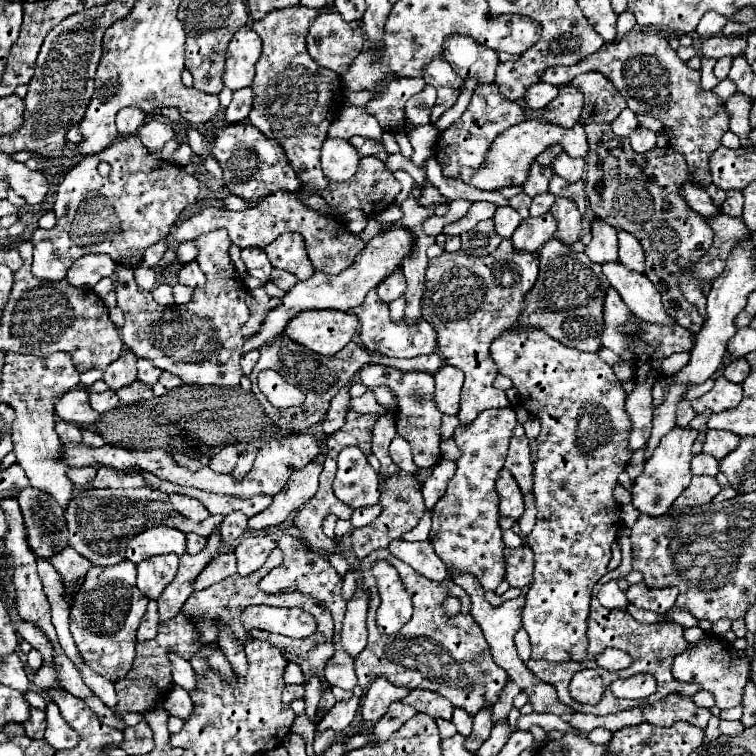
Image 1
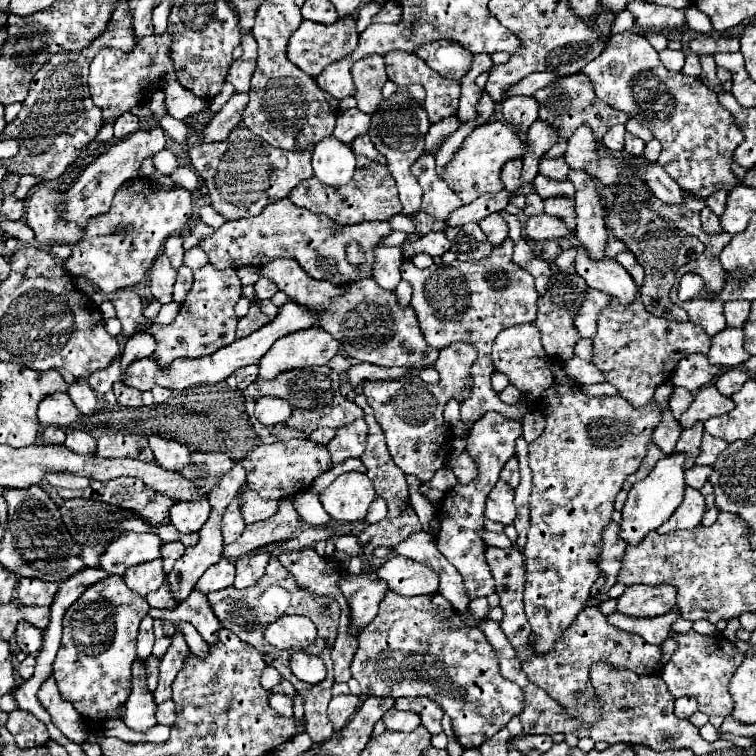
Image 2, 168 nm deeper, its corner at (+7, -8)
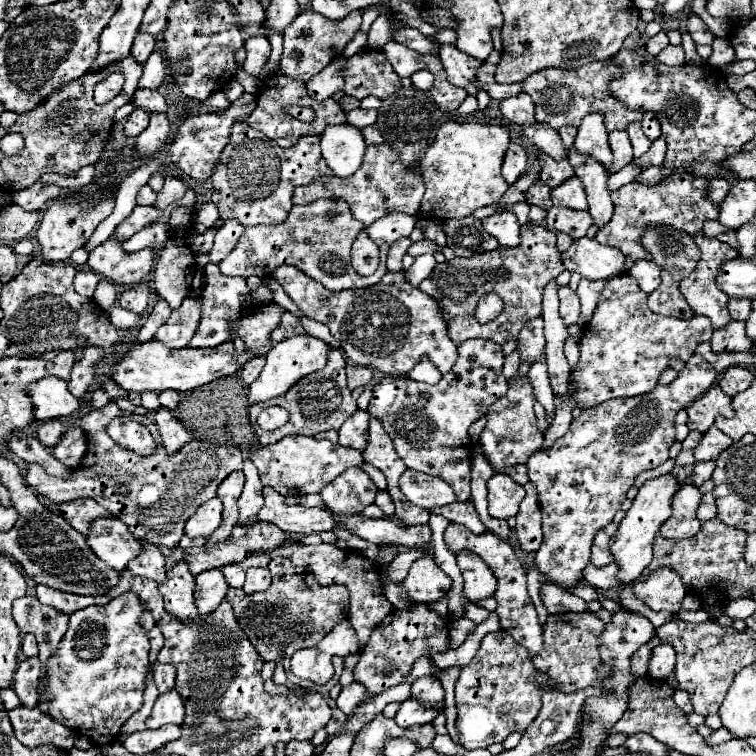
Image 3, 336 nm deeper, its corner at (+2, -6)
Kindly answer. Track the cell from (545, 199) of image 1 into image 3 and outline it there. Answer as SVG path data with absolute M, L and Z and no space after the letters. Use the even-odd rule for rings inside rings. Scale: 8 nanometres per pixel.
M536 181L530 189L528 189L528 195L526 195L526 203L528 205L536 205L536 207L542 207L542 209L550 209L552 207L552 201L550 201L550 187L542 181Z

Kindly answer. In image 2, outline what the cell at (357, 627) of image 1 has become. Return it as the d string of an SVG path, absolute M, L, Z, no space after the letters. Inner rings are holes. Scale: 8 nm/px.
M375 573L371 575L341 575L339 589L347 599L349 605L349 635L357 637L363 627L367 627L369 621L375 619L379 601L383 599L383 593L387 591L387 583L379 579Z

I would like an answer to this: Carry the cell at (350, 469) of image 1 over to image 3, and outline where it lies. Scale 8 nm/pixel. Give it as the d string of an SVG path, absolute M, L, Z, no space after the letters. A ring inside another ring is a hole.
M352 467L340 473L332 483L320 491L324 505L336 513L360 513L364 507L374 503L378 489L360 467Z

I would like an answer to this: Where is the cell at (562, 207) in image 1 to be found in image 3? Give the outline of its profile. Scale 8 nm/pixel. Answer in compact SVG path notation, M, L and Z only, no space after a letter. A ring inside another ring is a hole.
M574 175L572 179L564 181L560 187L552 189L552 203L564 205L564 207L570 207L570 209L588 209L586 193L584 193L580 179Z

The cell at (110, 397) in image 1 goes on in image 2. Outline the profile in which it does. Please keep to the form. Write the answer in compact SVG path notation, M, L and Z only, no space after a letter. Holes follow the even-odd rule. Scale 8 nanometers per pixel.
M73 383L67 393L69 393L69 397L73 399L75 407L77 407L83 415L93 415L93 413L95 413L95 403L97 403L97 399L95 399L93 389L91 389L87 383Z

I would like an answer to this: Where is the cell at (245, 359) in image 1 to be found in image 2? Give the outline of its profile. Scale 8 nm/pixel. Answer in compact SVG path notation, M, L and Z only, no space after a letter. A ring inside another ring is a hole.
M247 365L247 367L241 367L235 371L235 377L237 377L237 387L239 389L245 389L247 385L251 385L255 379L257 379L257 365Z

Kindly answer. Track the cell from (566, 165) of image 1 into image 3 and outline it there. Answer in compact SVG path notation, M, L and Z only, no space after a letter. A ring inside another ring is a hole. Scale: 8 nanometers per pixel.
M534 123L530 127L524 127L522 131L536 149L548 153L552 159L564 159L566 157L568 151L564 149L558 131L554 131L546 123Z

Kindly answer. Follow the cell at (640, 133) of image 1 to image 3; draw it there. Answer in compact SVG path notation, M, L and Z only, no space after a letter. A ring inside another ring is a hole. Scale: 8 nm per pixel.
M640 121L630 123L628 129L626 129L626 133L630 135L630 141L632 141L632 147L634 147L634 157L642 157L650 149L652 141L644 135L644 131L640 127Z

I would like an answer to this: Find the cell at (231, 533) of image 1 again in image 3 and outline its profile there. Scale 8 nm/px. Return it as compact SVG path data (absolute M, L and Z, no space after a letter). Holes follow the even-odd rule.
M250 459L244 461L244 475L246 475L246 483L244 483L244 491L238 499L238 509L240 509L240 521L250 519L252 515L256 515L260 511L260 507L264 505L264 497L262 497L262 481L258 477L258 469L254 467L254 463Z

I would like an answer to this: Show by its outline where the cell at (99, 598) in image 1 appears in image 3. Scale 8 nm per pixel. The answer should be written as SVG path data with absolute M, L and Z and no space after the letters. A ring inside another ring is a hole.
M124 593L118 595L108 605L86 607L70 615L70 627L58 645L56 653L46 663L46 689L38 689L38 709L52 717L54 721L66 725L80 735L86 735L96 747L104 747L118 739L120 727L142 707L142 695L146 689L146 675L150 671L148 651L150 643L146 631L138 623L140 615L146 609L142 607L138 595Z

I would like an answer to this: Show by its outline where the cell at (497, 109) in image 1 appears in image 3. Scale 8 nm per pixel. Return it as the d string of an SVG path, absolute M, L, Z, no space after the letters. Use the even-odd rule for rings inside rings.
M444 45L438 53L446 73L448 73L448 81L456 87L464 87L470 95L476 95L478 89L472 85L472 79L476 77L478 67L482 65L482 61L472 59L468 55L464 55L462 51L458 51L456 45Z

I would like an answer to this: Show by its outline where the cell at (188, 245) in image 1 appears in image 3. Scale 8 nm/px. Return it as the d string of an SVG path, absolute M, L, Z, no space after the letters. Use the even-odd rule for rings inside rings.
M228 219L216 233L214 247L210 249L210 263L220 263L236 247L242 233L244 227L236 219Z

